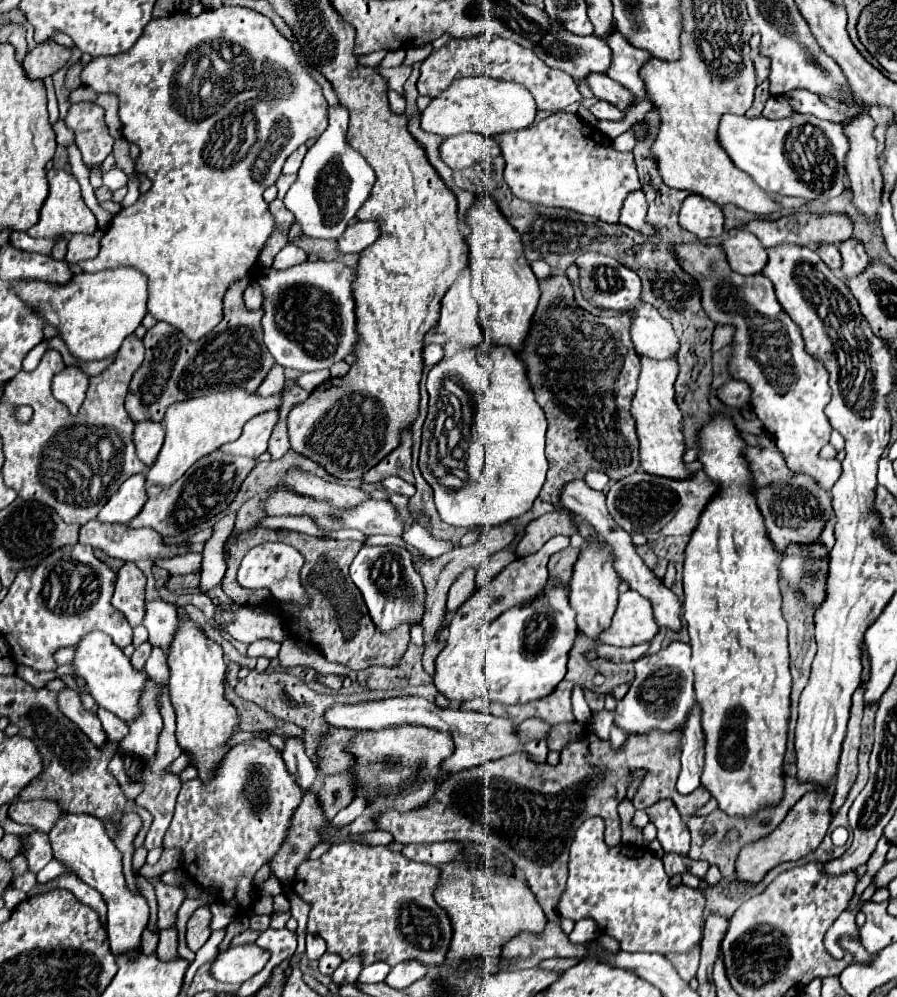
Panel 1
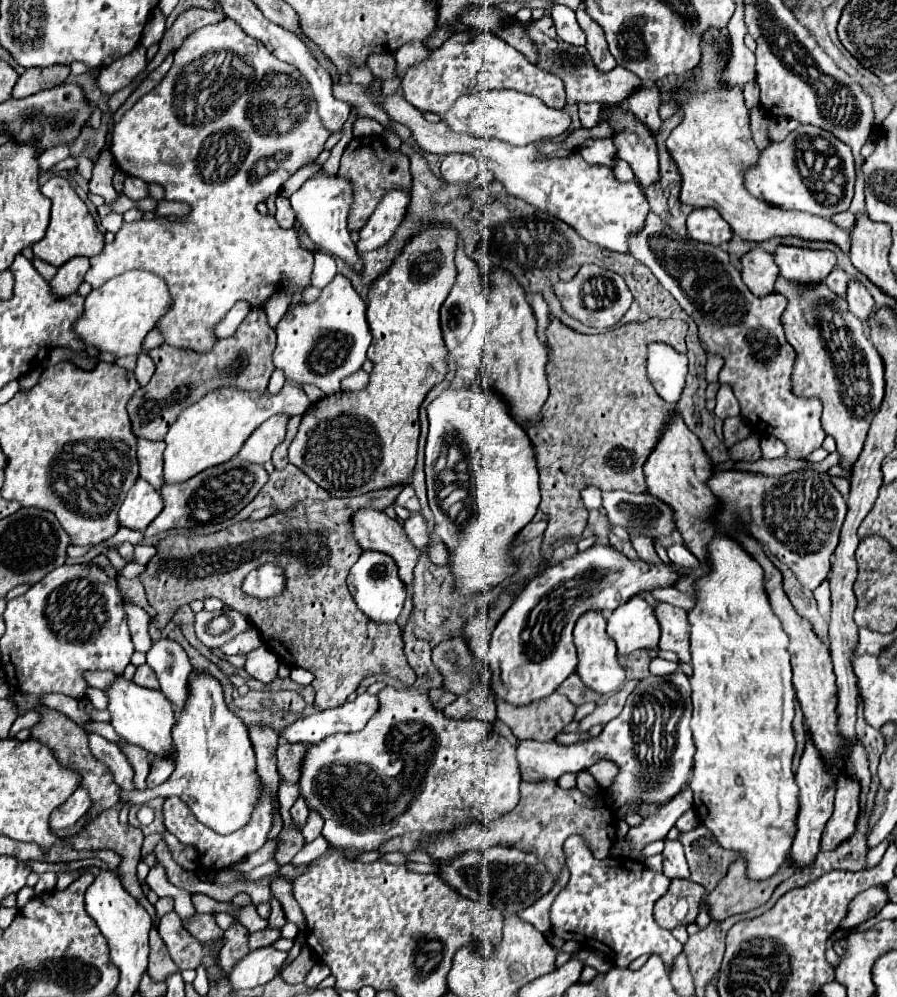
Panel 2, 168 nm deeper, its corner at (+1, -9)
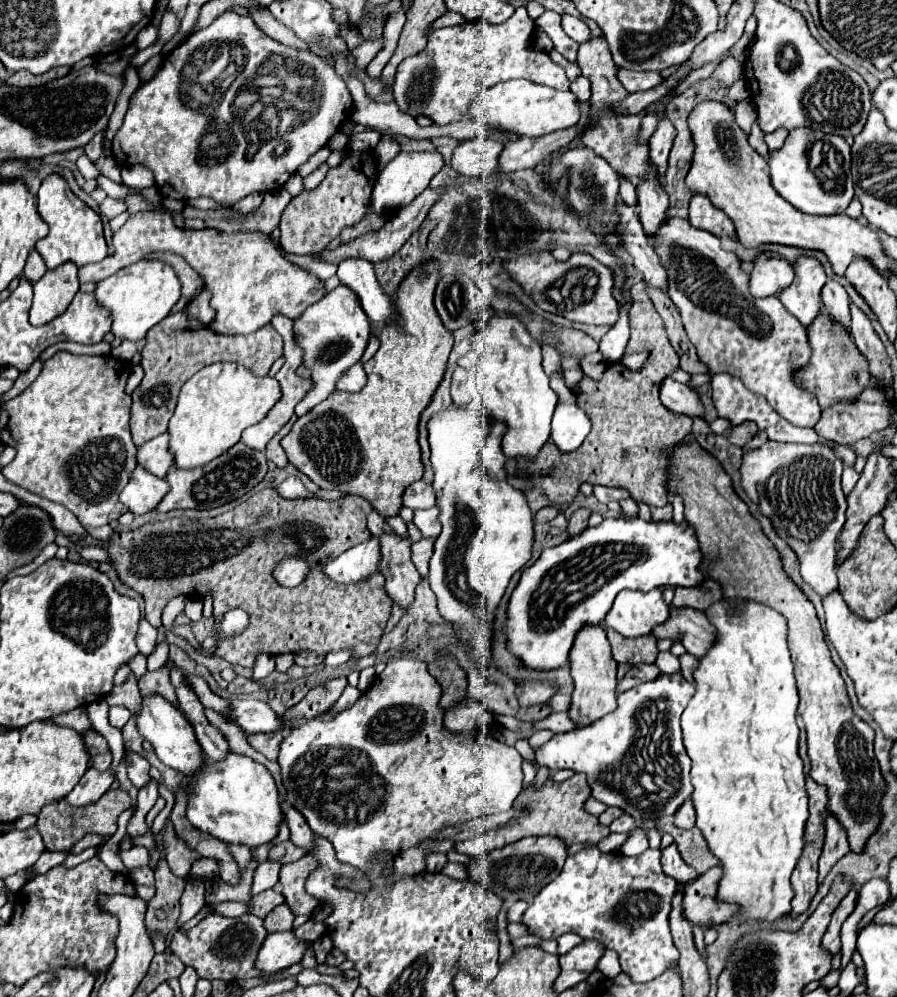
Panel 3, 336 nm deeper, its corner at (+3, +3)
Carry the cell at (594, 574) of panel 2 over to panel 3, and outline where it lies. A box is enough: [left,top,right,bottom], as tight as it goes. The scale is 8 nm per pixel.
[505,519,703,671]

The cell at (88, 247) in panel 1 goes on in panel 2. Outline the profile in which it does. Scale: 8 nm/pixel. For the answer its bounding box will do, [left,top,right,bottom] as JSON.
[49,257,89,297]

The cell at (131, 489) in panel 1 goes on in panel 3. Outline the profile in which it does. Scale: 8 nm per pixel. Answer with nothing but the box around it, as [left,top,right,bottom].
[121,467,169,515]

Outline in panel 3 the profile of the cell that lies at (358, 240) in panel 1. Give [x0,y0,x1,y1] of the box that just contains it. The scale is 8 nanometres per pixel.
[371,153,443,215]

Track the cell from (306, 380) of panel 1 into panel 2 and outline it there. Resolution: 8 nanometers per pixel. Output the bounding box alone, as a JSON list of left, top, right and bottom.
[165,383,311,483]

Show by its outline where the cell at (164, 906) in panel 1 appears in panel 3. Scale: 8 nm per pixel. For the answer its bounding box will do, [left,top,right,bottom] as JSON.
[169,915,267,981]

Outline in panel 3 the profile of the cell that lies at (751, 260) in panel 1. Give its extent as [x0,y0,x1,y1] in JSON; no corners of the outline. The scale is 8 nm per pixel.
[749,251,793,297]

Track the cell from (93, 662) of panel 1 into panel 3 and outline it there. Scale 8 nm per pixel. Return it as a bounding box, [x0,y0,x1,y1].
[133,693,201,775]

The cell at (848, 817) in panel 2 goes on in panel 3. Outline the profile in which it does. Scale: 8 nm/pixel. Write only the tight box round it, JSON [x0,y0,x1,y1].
[819,813,849,881]

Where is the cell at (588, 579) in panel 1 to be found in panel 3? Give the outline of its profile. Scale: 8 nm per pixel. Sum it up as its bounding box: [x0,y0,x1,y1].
[569,625,617,727]

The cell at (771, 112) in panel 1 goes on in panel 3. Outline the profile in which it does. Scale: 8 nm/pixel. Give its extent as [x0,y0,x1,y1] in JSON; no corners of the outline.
[765,127,787,149]

